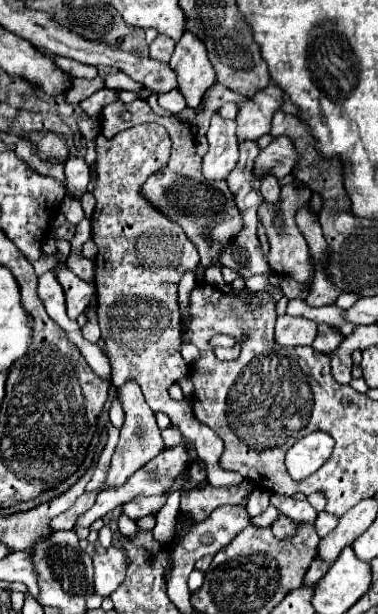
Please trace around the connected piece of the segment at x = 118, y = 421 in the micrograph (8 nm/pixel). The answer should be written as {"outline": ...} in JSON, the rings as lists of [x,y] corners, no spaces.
{"outline":[[[115,393],[115,397],[113,397],[113,401],[111,401],[111,409],[109,409],[109,419],[111,419],[111,423],[115,425],[115,427],[121,427],[123,425],[123,405],[119,403],[119,395]]]}

